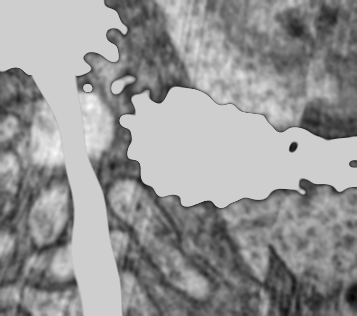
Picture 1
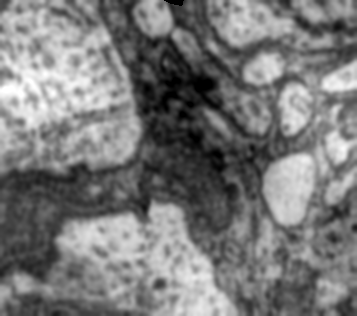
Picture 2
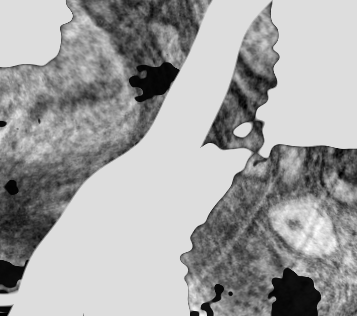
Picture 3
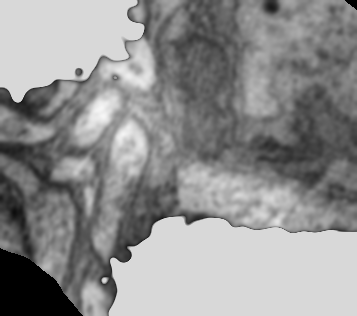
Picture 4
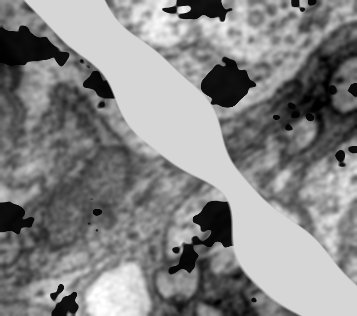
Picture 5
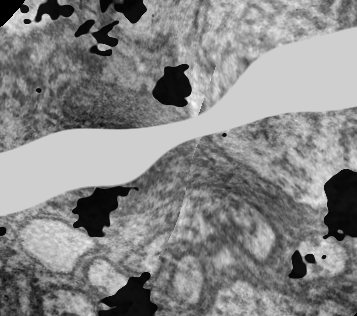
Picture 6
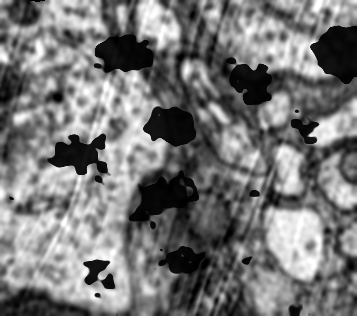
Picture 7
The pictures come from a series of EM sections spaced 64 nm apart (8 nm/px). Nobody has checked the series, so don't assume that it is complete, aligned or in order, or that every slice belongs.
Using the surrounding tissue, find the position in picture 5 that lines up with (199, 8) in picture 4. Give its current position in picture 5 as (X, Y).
(33, 266)

